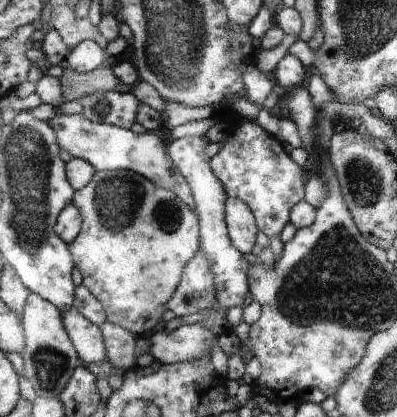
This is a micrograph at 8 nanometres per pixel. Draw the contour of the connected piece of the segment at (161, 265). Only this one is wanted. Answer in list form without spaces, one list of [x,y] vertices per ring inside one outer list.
[[[113,170],[113,171],[97,171],[94,180],[88,183],[84,188],[75,191],[73,203],[78,207],[82,217],[82,224],[78,236],[69,244],[72,258],[75,262],[75,267],[80,270],[83,276],[83,285],[88,288],[92,296],[102,304],[104,312],[107,316],[107,321],[112,324],[117,324],[131,332],[134,336],[149,335],[155,329],[162,326],[162,314],[167,310],[167,302],[175,294],[175,290],[179,288],[179,281],[182,280],[183,271],[186,269],[188,262],[191,262],[196,254],[200,252],[199,244],[199,215],[192,210],[188,203],[176,195],[172,190],[166,190],[161,186],[156,186],[143,175],[139,175],[134,171],[129,170]]]

